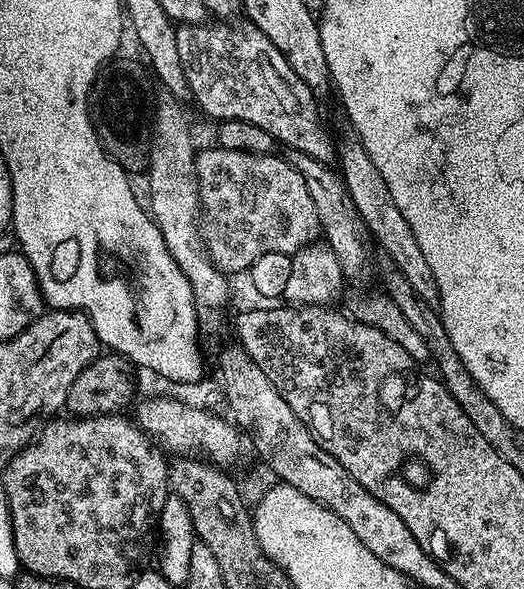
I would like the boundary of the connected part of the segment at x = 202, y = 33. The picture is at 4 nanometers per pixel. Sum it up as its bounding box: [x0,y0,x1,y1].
[176,21,335,164]

